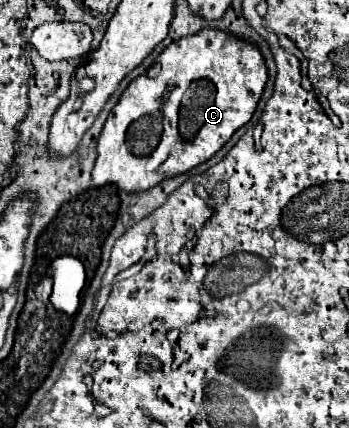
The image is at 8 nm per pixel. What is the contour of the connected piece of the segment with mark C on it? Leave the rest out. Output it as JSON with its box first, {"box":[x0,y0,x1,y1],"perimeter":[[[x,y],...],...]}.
{"box":[91,29,267,193],"perimeter":[[[203,29],[197,35],[189,35],[171,43],[157,61],[161,73],[153,79],[149,75],[137,77],[123,91],[119,103],[113,107],[111,115],[105,121],[105,127],[97,141],[97,161],[91,173],[95,187],[115,185],[125,193],[149,191],[163,179],[183,175],[193,167],[205,163],[231,139],[231,135],[239,127],[243,127],[251,119],[267,81],[267,67],[259,49],[243,39],[215,29]]]}

